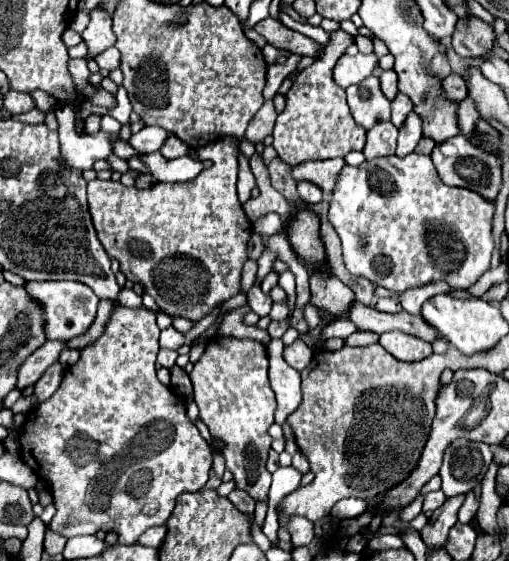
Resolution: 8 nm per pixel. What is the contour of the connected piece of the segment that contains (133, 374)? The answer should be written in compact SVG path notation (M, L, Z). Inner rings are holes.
M116 304L104 332L94 342L80 348L80 360L64 370L60 388L26 414L22 426L24 452L28 452L26 462L52 492L56 516L52 518L50 528L64 538L96 534L102 530L116 532L120 544L134 544L144 530L166 524L176 504L176 496L182 492L198 492L208 480L212 468L210 446L200 436L198 428L190 424L182 398L156 378L156 354L160 350L158 334L160 328L156 326L154 312ZM100 498L108 498L106 508L100 508Z

